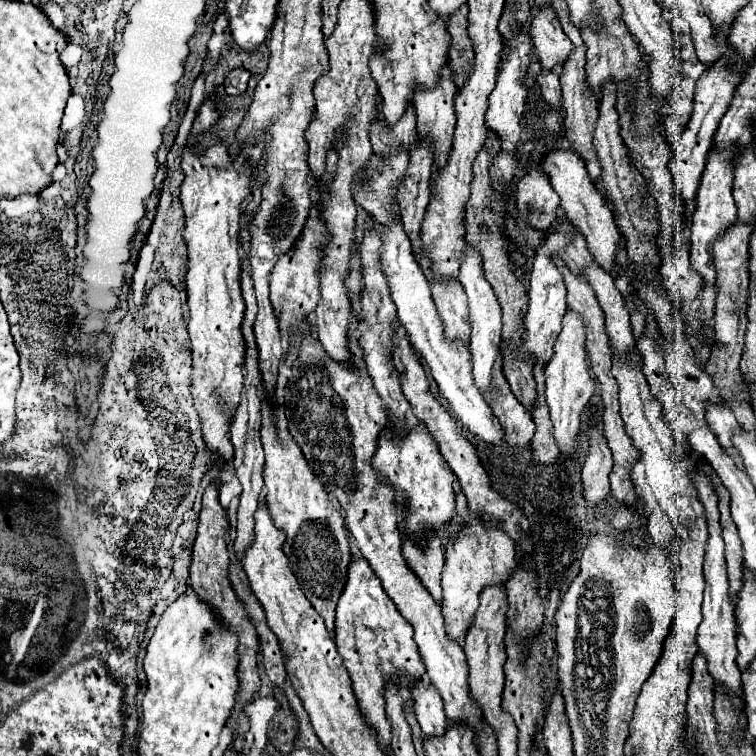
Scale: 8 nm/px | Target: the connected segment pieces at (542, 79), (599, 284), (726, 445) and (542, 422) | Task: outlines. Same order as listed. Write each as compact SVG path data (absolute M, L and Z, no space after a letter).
M557 65L553 71L541 71L537 77L539 89L543 99L553 107L553 109L563 109L563 95L561 95L561 65Z
M589 267L587 271L589 283L597 295L601 309L605 311L605 325L611 345L625 355L627 349L633 345L633 333L629 323L629 311L625 307L625 299L621 291L613 285L613 277L605 273L601 267Z
M709 401L707 411L705 411L705 421L707 421L709 429L715 433L715 437L719 439L719 445L727 451L727 455L739 457L739 451L735 451L735 447L733 447L733 437L741 433L741 425L735 419L733 411L725 405Z
M535 365L533 377L537 383L537 399L533 403L533 419L537 431L533 437L533 463L553 463L559 457L557 441L553 441L553 423L549 415L549 405L545 403L545 365Z

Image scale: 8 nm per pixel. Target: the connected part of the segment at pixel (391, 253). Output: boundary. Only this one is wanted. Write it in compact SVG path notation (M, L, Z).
M395 223L393 227L381 227L381 239L383 239L381 257L383 257L383 267L385 267L385 273L389 279L389 287L391 287L391 297L397 305L399 323L405 327L415 353L427 363L427 367L429 367L433 379L437 381L441 395L447 399L453 415L465 427L469 427L469 431L473 431L477 437L481 437L485 443L501 445L501 437L503 437L501 423L493 415L491 407L485 403L483 395L479 393L479 389L475 387L473 377L471 377L469 347L465 347L461 343L445 343L443 323L435 309L435 303L431 297L431 287L421 271L419 261L413 255L411 241L409 241L407 233L403 231L401 223Z

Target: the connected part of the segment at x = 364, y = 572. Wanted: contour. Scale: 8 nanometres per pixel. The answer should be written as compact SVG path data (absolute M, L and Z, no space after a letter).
M351 555L347 583L337 603L337 619L335 619L335 639L339 655L345 661L345 667L353 679L353 689L359 699L359 709L365 713L369 725L375 727L379 743L385 753L391 755L389 737L391 727L385 717L385 699L383 689L389 679L397 679L397 671L405 671L411 679L419 679L425 673L423 661L417 651L417 643L413 639L413 625L397 611L391 603L389 595L385 595L381 581L375 571L369 567L369 561L361 555Z

